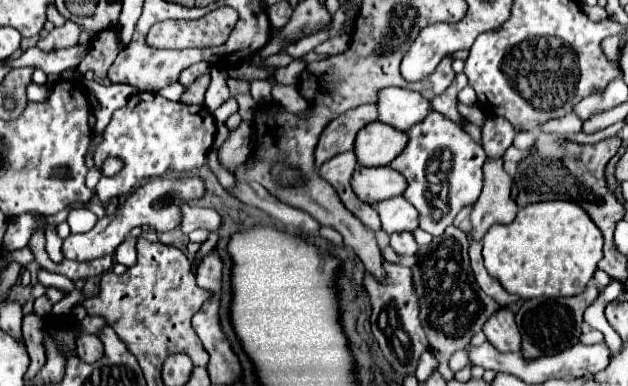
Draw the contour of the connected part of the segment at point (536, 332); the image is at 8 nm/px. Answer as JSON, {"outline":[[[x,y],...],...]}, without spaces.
{"outline":[[[589,284],[585,288],[585,292],[571,296],[571,298],[531,298],[531,300],[523,300],[521,308],[515,314],[515,322],[521,330],[521,338],[523,338],[523,348],[521,354],[525,360],[535,360],[541,356],[549,356],[549,354],[557,354],[561,350],[567,350],[569,346],[579,342],[581,336],[581,326],[583,326],[583,310],[597,298],[599,290]]]}

